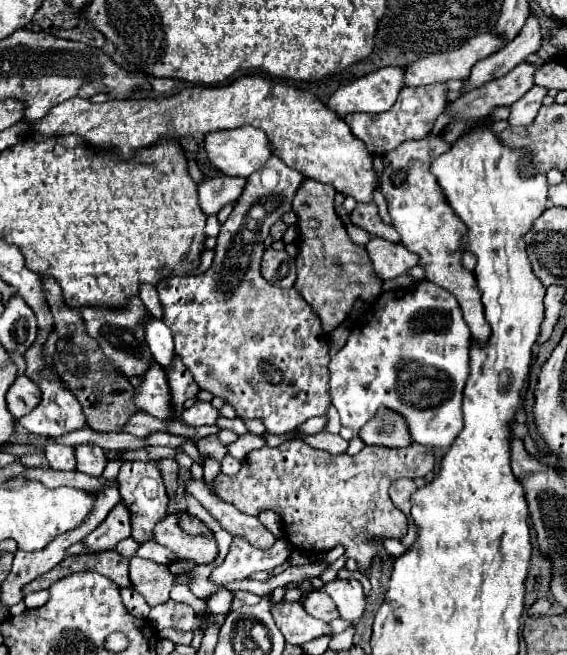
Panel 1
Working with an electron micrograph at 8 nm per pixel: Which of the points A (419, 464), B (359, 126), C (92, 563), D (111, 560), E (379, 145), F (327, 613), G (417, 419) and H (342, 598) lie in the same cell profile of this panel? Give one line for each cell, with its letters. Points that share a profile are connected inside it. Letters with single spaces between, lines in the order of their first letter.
A
B E
C D
F
G
H

